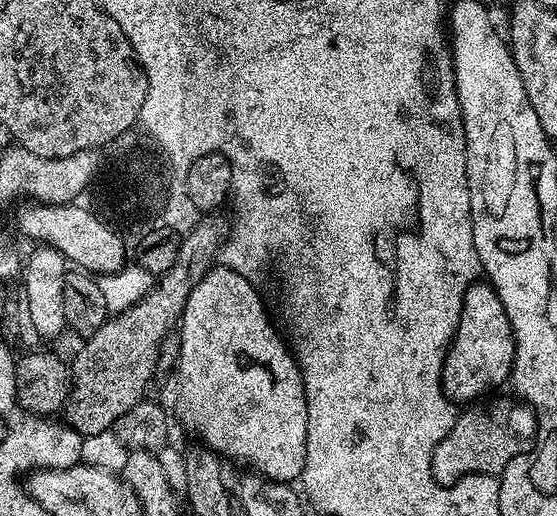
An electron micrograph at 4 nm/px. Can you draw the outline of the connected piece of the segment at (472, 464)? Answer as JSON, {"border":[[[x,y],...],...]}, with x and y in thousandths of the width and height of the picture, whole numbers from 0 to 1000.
{"border":[[[885,781],[878,791],[849,785],[829,795],[813,816],[813,828],[788,855],[777,872],[774,909],[777,930],[794,940],[820,940],[838,921],[898,922],[907,903],[930,880],[932,864],[914,837],[914,797],[899,781]]]}

